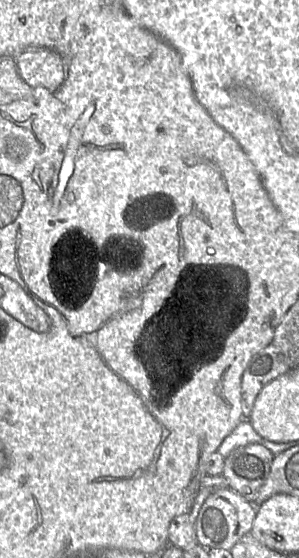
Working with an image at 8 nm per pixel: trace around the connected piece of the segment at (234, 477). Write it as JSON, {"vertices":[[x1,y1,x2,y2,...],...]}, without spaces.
{"vertices":[[248,444,234,449,224,460,222,475,228,486,254,505,266,481,274,455,261,444]]}

